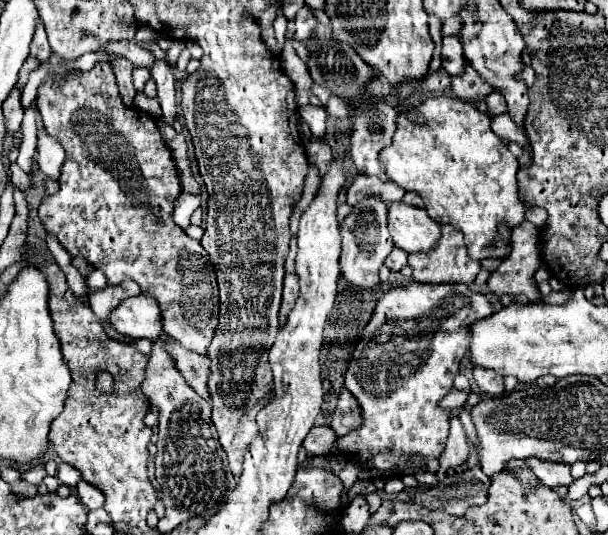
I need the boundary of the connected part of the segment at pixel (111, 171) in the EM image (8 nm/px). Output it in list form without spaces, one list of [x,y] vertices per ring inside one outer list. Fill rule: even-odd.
[[[98,62],[92,70],[88,72],[70,72],[66,74],[64,78],[48,78],[40,84],[38,88],[38,98],[36,98],[36,106],[42,114],[42,120],[44,120],[44,128],[48,130],[48,134],[52,134],[64,148],[66,152],[66,160],[60,168],[60,190],[54,194],[54,196],[48,196],[42,200],[40,204],[40,220],[46,228],[46,232],[52,232],[60,244],[72,254],[72,256],[84,256],[94,268],[102,270],[108,278],[108,284],[120,284],[124,282],[126,278],[128,280],[136,280],[142,288],[144,294],[150,294],[158,300],[158,304],[162,306],[162,324],[164,324],[164,334],[168,338],[174,338],[176,342],[182,342],[186,348],[190,350],[198,350],[202,354],[206,354],[208,350],[208,342],[210,338],[214,336],[214,326],[218,324],[218,286],[216,286],[216,274],[212,270],[212,262],[210,262],[210,256],[206,254],[206,250],[202,248],[200,242],[192,240],[186,236],[186,232],[176,226],[176,222],[172,220],[172,210],[174,210],[174,200],[178,198],[180,194],[180,178],[178,178],[178,170],[176,170],[176,164],[174,164],[174,158],[172,158],[172,152],[168,148],[168,144],[164,142],[160,130],[158,130],[158,124],[154,120],[152,114],[148,112],[142,112],[142,110],[136,110],[136,108],[126,108],[120,94],[118,94],[118,86],[116,86],[116,80],[114,80],[114,72],[112,72],[112,66],[110,62]],[[142,184],[154,184],[152,186],[152,198],[146,198],[146,194],[142,194]]]

